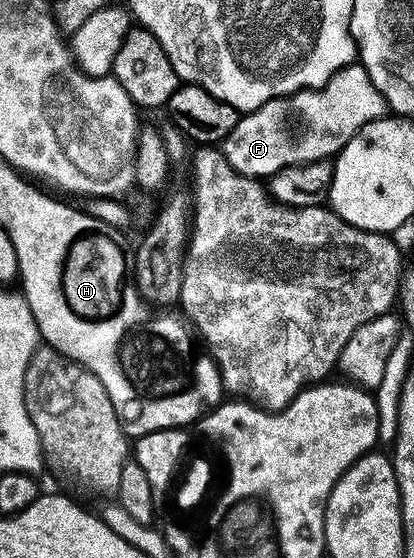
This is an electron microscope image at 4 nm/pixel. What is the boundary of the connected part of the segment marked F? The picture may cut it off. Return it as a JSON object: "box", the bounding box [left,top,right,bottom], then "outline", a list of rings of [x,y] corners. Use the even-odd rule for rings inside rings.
{"box":[222,62,386,178],"outline":[[[357,62],[351,64],[349,68],[344,68],[336,75],[333,80],[325,86],[325,88],[315,88],[309,92],[299,92],[293,96],[287,96],[281,100],[275,100],[274,102],[268,102],[266,106],[262,106],[262,110],[257,112],[250,112],[241,115],[238,122],[238,130],[234,130],[234,134],[230,134],[230,138],[224,141],[222,145],[222,151],[224,156],[230,162],[230,166],[238,174],[243,176],[250,176],[253,178],[271,178],[276,176],[280,171],[286,170],[288,167],[302,167],[304,165],[318,163],[320,161],[331,161],[333,158],[339,156],[341,150],[347,146],[354,139],[355,136],[360,133],[363,128],[370,126],[376,120],[383,120],[386,116],[386,105],[382,94],[374,86],[374,82],[370,82],[370,74],[365,70],[364,65]]]}

